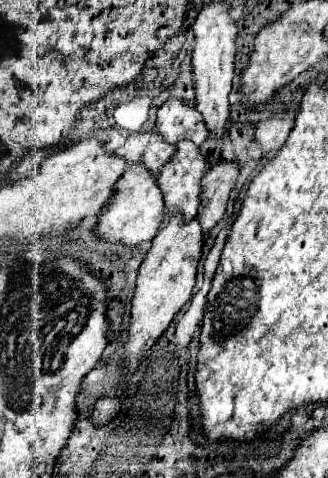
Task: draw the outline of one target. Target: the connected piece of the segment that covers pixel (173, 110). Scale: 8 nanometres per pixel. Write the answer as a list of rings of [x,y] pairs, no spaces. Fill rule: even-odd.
[[[167,100],[157,110],[155,130],[169,144],[191,140],[195,146],[201,146],[209,136],[209,132],[205,130],[205,122],[201,122],[201,114],[197,114],[193,106],[187,106],[181,100]]]

